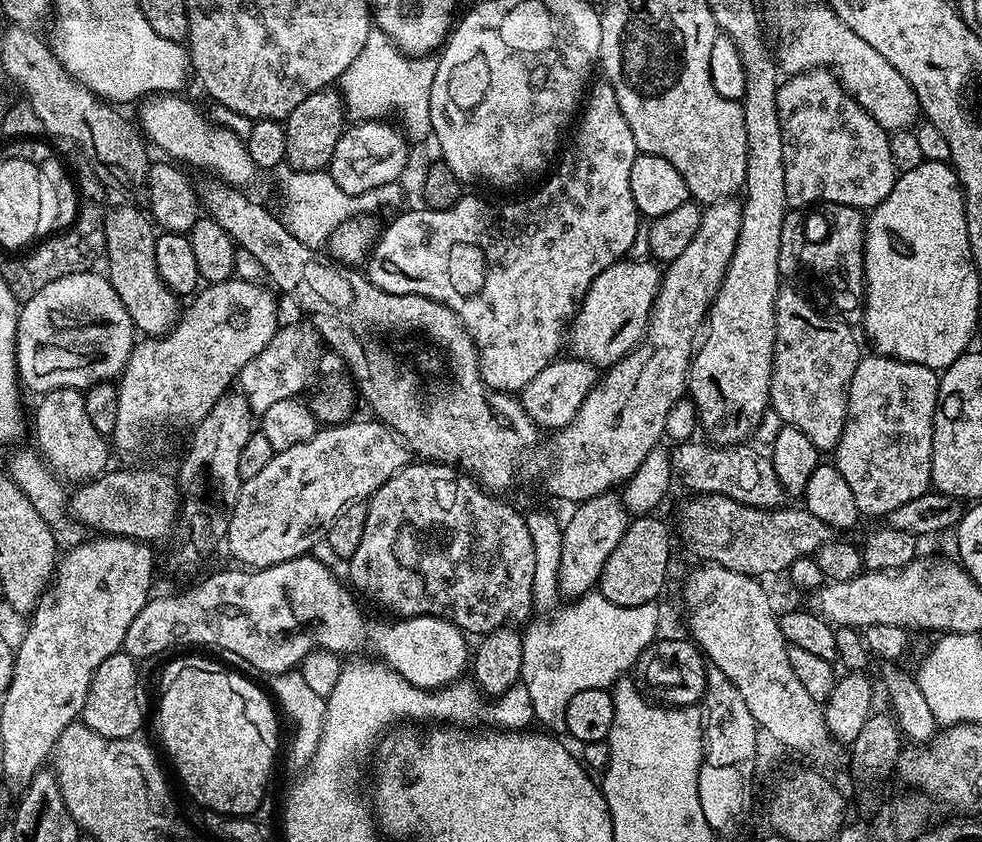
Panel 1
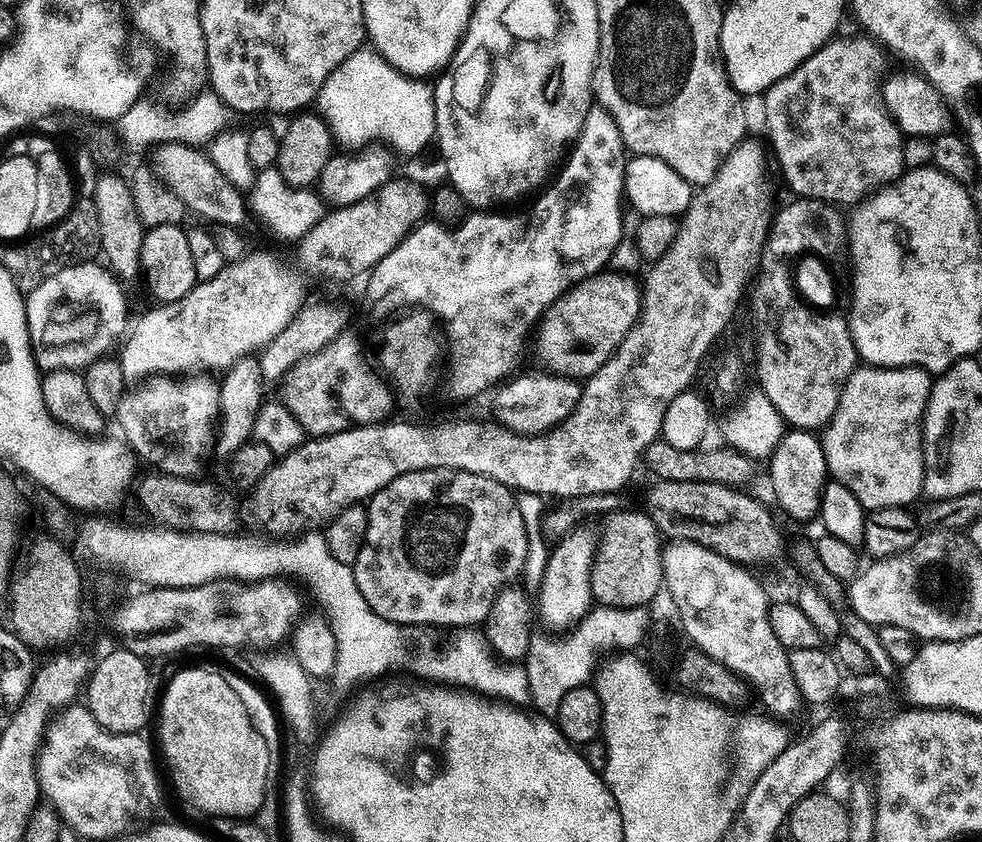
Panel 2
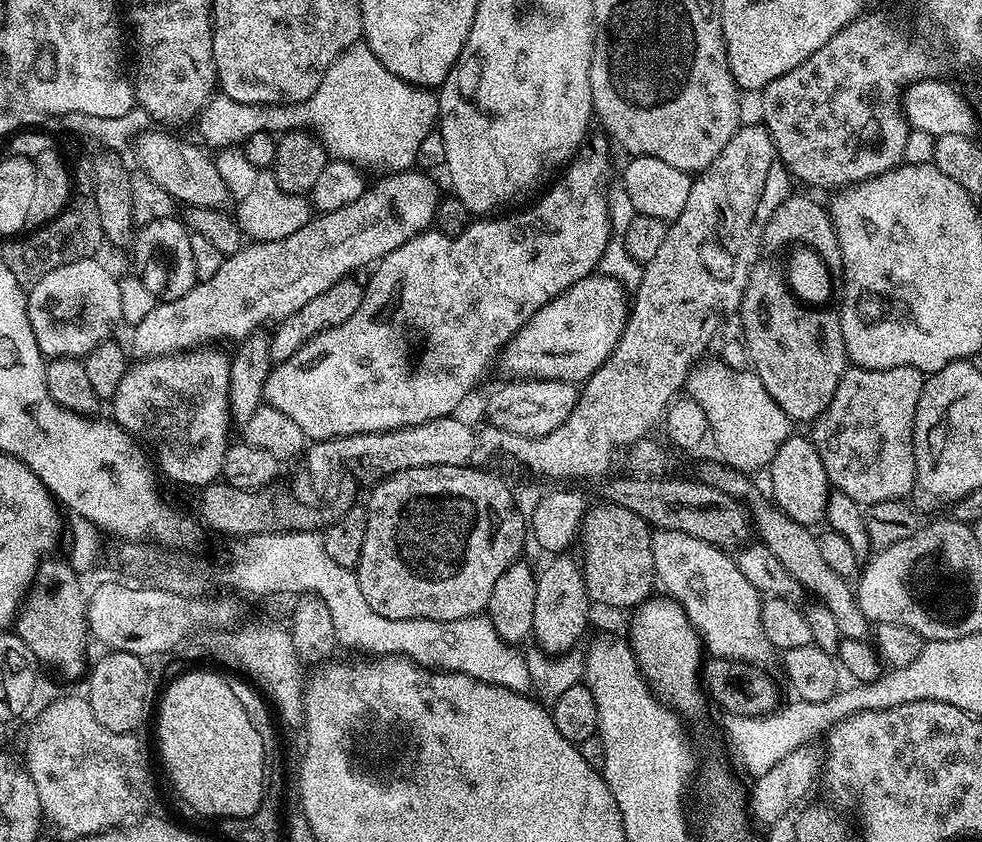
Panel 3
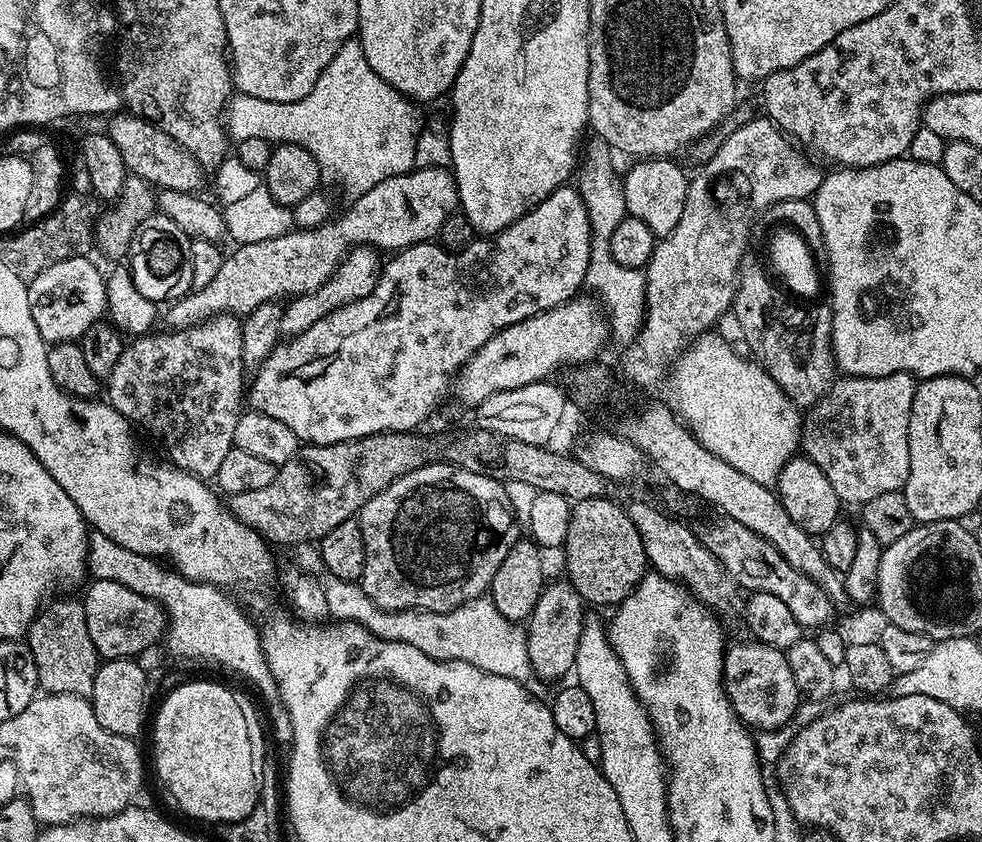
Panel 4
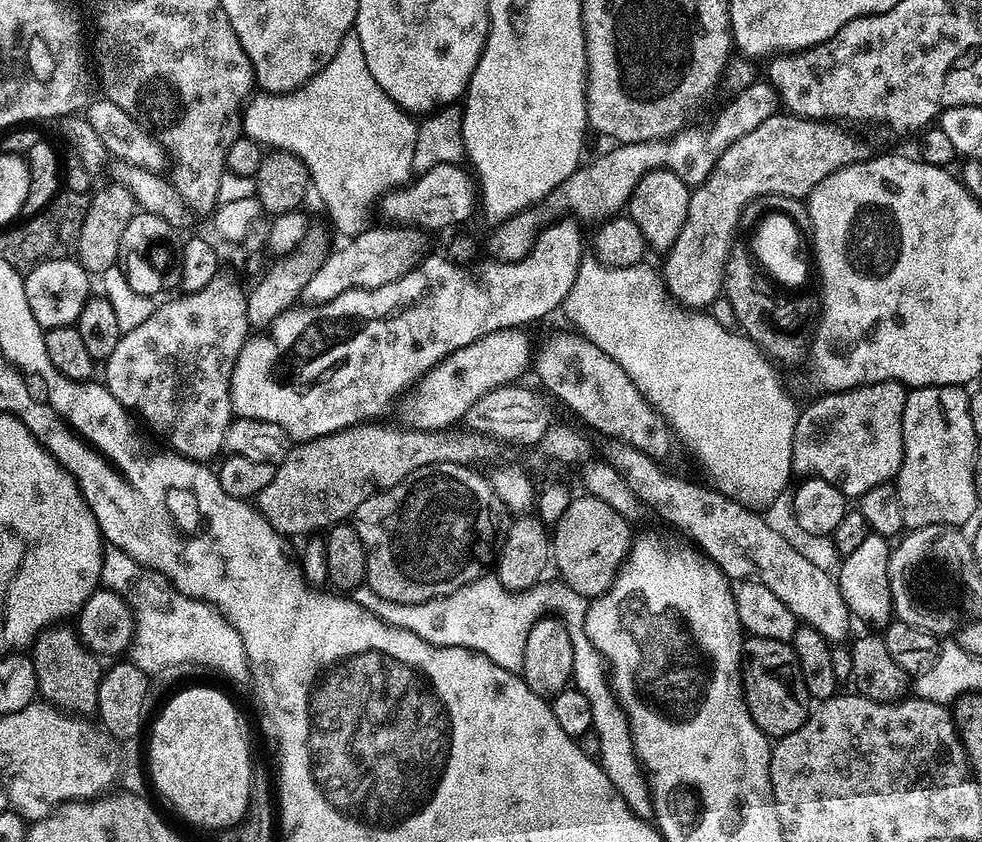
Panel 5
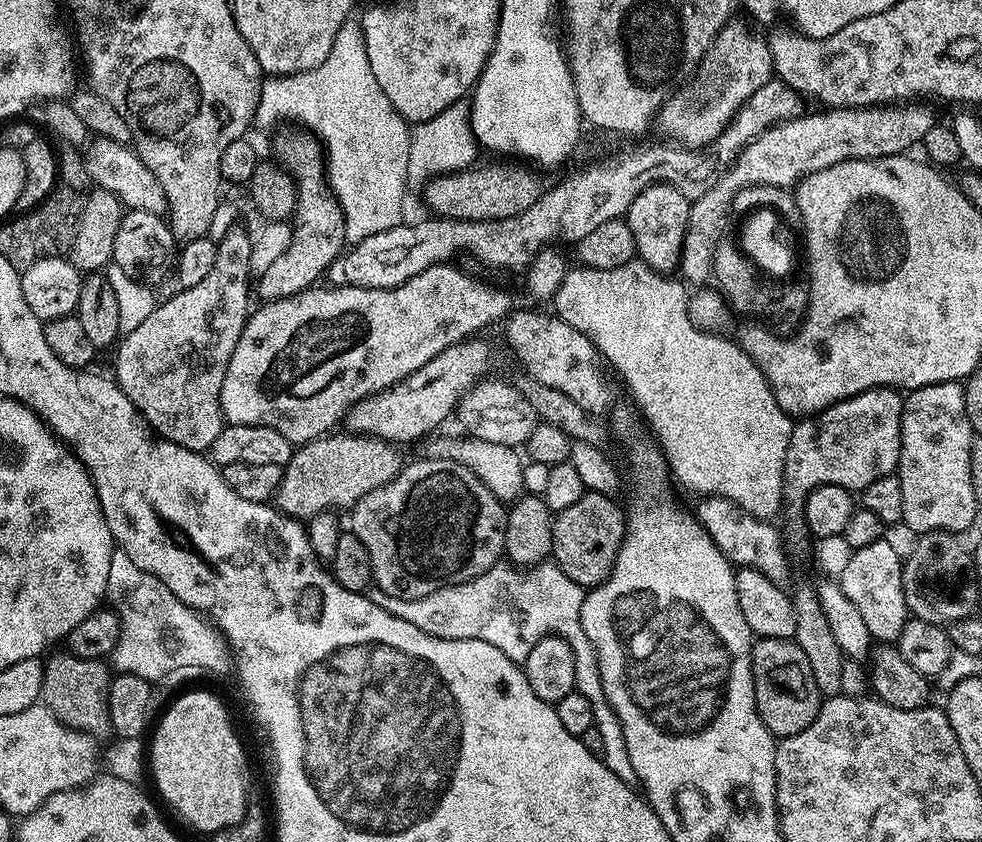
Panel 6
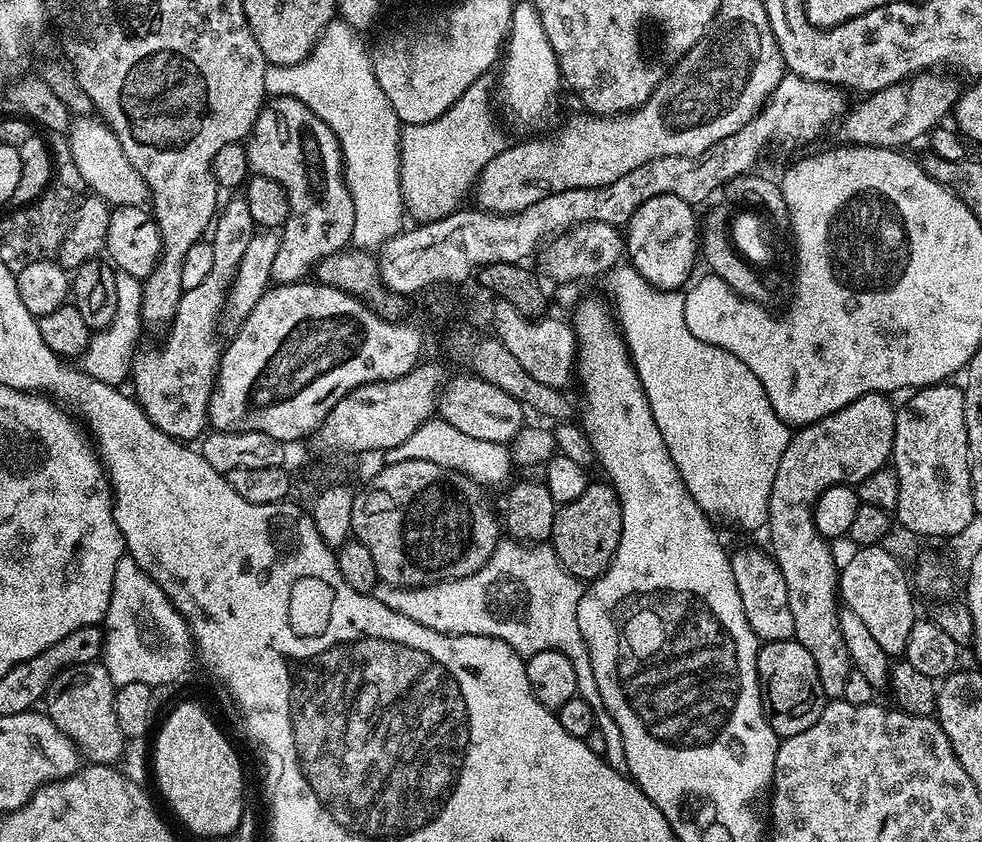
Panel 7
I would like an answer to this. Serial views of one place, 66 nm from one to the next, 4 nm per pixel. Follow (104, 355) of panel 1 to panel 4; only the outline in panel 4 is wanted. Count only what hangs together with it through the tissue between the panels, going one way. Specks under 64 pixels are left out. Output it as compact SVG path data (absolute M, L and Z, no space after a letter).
M88 256L66 258L42 270L42 274L28 284L30 314L34 314L34 326L38 326L38 334L42 334L45 344L79 342L95 324L105 319L108 311L106 276L90 261Z

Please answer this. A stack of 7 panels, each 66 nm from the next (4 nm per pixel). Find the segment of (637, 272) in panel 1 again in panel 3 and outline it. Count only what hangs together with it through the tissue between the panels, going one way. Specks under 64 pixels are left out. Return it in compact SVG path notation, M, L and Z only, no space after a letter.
M603 274L582 278L546 302L512 335L498 357L498 368L508 378L564 380L579 385L608 361L622 338L629 311L629 293L617 280Z

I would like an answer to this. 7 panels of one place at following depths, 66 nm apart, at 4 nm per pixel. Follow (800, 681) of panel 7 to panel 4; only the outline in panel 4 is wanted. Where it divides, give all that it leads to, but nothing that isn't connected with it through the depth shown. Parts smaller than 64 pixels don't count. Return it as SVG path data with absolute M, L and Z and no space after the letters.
M751 642L752 644L736 644L727 649L724 654L724 689L728 691L728 697L732 703L732 708L736 712L736 716L743 724L747 724L749 729L759 730L761 732L773 732L775 728L788 728L793 723L796 710L802 703L802 697L798 686L794 682L794 674L790 670L790 662L788 661L788 654L785 649L775 648L774 646L766 646L759 642Z

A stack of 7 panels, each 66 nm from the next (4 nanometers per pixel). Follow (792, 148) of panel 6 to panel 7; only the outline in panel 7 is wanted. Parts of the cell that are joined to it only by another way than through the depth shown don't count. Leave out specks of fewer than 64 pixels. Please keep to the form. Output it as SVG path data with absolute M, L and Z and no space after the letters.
M940 70L919 72L902 84L888 86L881 92L873 92L861 104L856 104L845 111L839 121L841 141L861 148L903 149L903 144L912 144L915 140L923 141L932 129L943 125L955 109L960 98L962 84L951 75Z

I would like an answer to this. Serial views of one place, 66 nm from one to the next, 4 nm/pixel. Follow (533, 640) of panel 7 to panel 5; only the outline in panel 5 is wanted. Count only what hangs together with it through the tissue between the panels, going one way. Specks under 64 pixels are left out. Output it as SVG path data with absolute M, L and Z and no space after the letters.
M485 574L442 598L434 598L421 604L390 602L374 594L374 590L367 586L357 588L354 599L390 626L410 630L410 634L418 634L418 638L439 648L469 648L471 652L481 652L486 658L490 658L490 662L514 673L519 673L524 667L526 638L530 638L532 627L539 622L541 616L555 614L564 621L572 635L572 642L576 645L574 684L582 690L582 694L586 694L586 698L590 698L592 731L598 734L598 740L602 742L598 763L610 782L614 782L622 798L626 798L634 815L645 818L653 815L648 777L640 767L624 707L613 691L603 656L594 642L590 642L584 629L589 601L578 595L570 585L553 578L549 584L541 582L524 592L511 592L502 586L502 582L494 574Z

